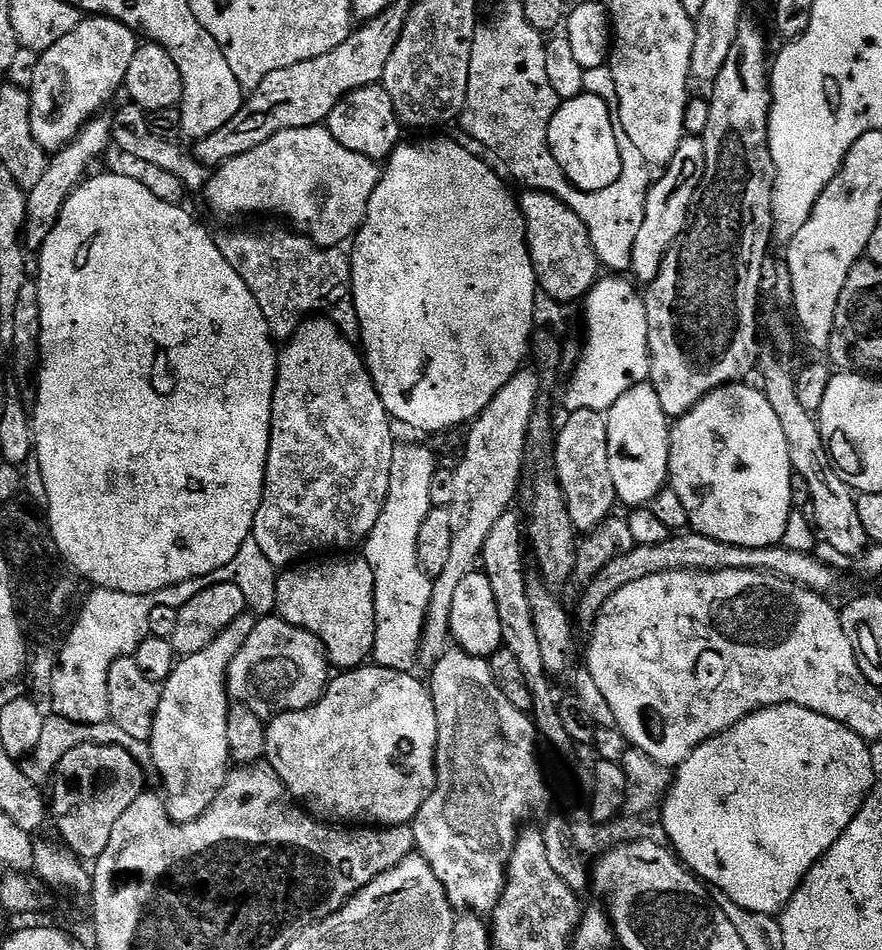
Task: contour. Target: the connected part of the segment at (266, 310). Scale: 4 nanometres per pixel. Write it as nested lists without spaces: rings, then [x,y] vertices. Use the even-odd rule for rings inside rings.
[[[276,228],[273,232],[228,232],[218,240],[222,258],[226,258],[226,262],[238,270],[238,278],[250,286],[250,294],[254,294],[262,310],[262,318],[266,318],[273,341],[287,342],[305,320],[317,314],[336,324],[341,334],[349,340],[359,341],[360,323],[352,301],[352,262],[349,253],[340,246],[325,248],[308,239],[307,235],[284,228]]]

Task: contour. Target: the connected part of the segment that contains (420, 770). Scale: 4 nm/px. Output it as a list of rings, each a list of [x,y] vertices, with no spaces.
[[[361,666],[339,673],[340,677],[333,679],[324,690],[324,695],[309,708],[297,712],[281,712],[273,715],[265,727],[265,752],[266,763],[275,770],[278,778],[288,789],[293,801],[299,802],[311,815],[321,822],[335,822],[340,826],[383,826],[393,828],[396,824],[411,825],[416,819],[418,810],[430,798],[436,789],[436,747],[438,746],[438,718],[434,710],[432,693],[420,680],[415,680],[411,671],[399,672],[398,670],[382,668],[379,666]]]

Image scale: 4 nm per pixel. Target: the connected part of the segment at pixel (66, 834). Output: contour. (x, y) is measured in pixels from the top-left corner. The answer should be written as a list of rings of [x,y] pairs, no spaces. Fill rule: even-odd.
[[[90,742],[82,744],[68,754],[64,754],[58,762],[50,781],[50,816],[54,818],[56,828],[62,836],[63,845],[85,862],[94,862],[106,850],[110,835],[114,830],[114,822],[130,810],[133,802],[144,795],[144,768],[134,758],[133,754],[122,746]]]

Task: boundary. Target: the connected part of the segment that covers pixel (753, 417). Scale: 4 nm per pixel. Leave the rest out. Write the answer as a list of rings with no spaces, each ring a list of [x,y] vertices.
[[[748,382],[735,384],[723,384],[721,388],[715,388],[700,399],[689,412],[679,417],[670,428],[670,454],[668,455],[668,478],[674,494],[686,506],[688,523],[691,531],[700,532],[704,536],[714,538],[718,542],[726,542],[743,548],[771,548],[779,545],[786,534],[787,520],[794,511],[792,504],[792,480],[794,473],[790,462],[790,446],[786,442],[786,434],[782,431],[782,422],[778,422],[778,414],[774,414],[770,402],[764,397],[759,387],[751,388]]]

